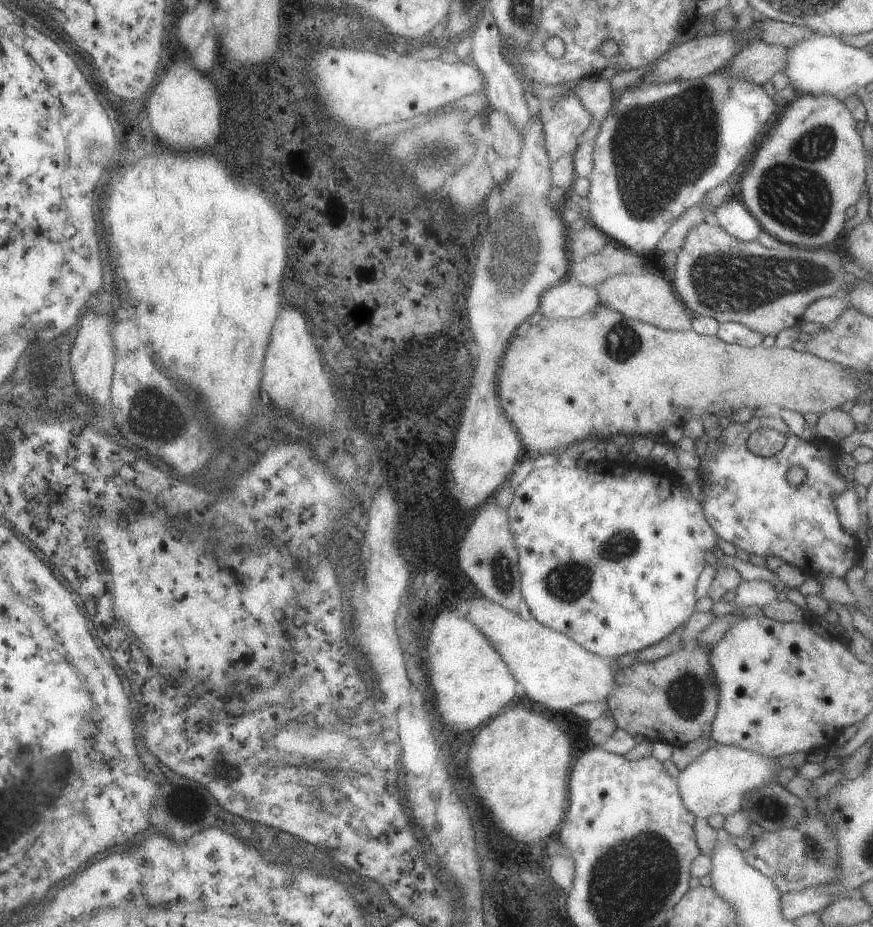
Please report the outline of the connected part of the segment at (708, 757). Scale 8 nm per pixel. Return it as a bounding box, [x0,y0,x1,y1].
[676,740,781,819]

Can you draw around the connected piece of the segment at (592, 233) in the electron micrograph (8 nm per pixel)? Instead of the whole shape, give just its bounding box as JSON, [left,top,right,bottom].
[566,223,609,262]

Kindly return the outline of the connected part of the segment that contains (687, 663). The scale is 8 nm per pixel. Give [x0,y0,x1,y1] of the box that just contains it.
[605,644,718,745]

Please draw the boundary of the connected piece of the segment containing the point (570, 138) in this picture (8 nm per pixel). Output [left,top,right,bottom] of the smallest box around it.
[543,93,592,164]

